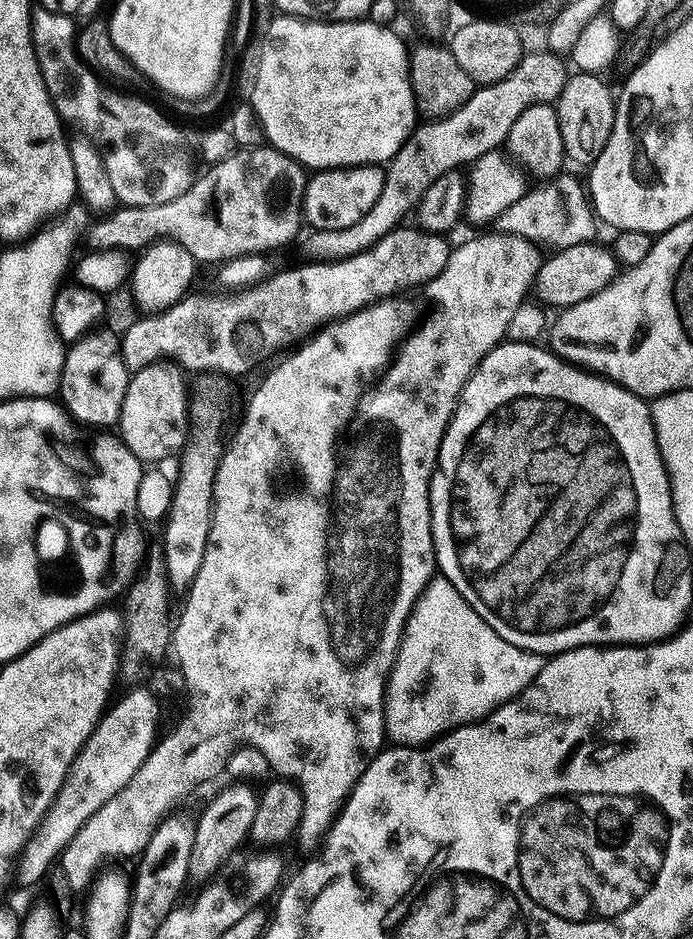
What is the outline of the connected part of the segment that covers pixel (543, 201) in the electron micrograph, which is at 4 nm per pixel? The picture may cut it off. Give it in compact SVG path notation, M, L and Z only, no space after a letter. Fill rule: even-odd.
M557 175L554 182L547 183L550 185L546 188L540 188L530 194L528 192L519 199L511 201L499 213L499 231L509 232L512 236L521 236L533 243L543 244L545 247L548 245L549 248L558 250L595 241L598 218L590 205L585 185L581 181L579 184L572 176L564 175Z

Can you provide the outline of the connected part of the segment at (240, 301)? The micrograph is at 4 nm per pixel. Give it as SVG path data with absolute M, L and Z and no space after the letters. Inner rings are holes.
M401 226L393 232L387 232L381 240L377 240L373 248L368 248L362 254L336 260L333 264L306 262L302 264L302 268L290 268L277 276L269 275L253 288L245 288L235 294L185 295L183 300L173 304L165 312L133 319L132 325L120 336L120 357L132 374L165 360L175 361L181 369L189 368L192 374L209 370L222 372L233 378L239 377L239 372L254 367L259 360L268 360L275 352L280 352L291 344L296 346L307 341L325 326L343 320L345 316L353 316L382 300L391 300L397 294L407 293L404 292L407 288L419 289L440 276L448 261L450 244L444 241L443 235L423 231L416 226L411 227Z

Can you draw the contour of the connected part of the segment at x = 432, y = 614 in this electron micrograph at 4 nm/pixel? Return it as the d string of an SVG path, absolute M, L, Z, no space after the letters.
M433 578L408 615L404 635L400 637L400 648L396 651L396 661L388 675L388 687L382 696L387 739L396 746L424 746L464 724L475 724L529 688L545 663L545 657L538 653L522 650L494 634L494 630L482 622L470 602L466 602L466 598L462 598L448 580Z

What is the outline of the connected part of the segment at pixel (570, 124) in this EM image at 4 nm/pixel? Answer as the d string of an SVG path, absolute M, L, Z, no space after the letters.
M577 71L569 75L560 97L554 102L558 116L558 130L562 132L562 146L565 157L576 164L590 166L602 154L606 142L612 133L616 117L616 100L614 92L600 81L599 75L591 72Z

